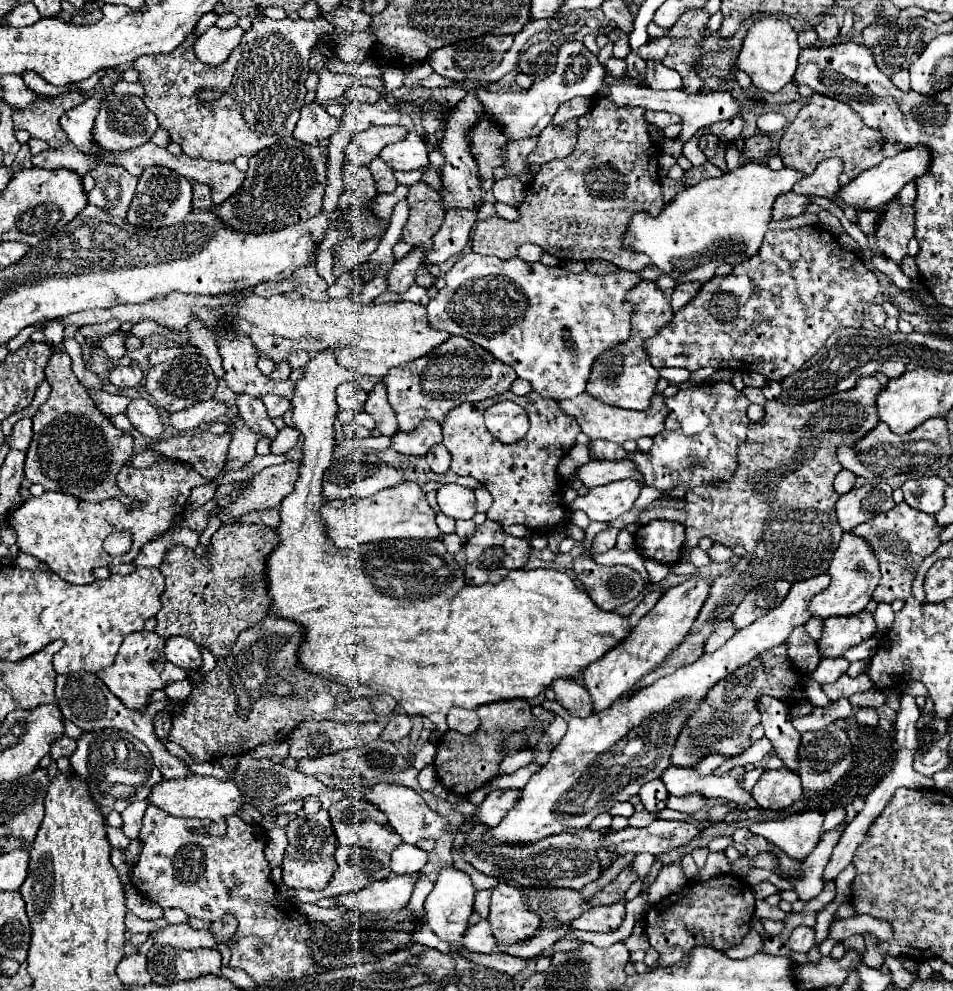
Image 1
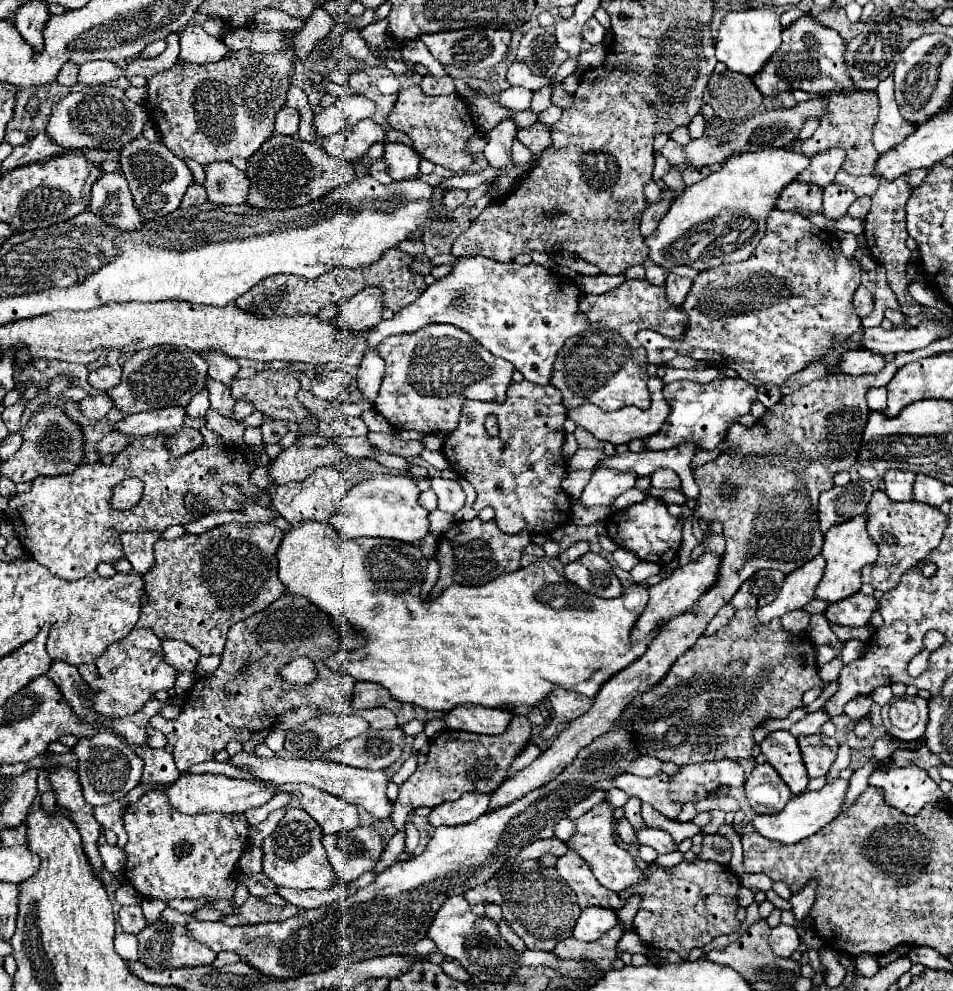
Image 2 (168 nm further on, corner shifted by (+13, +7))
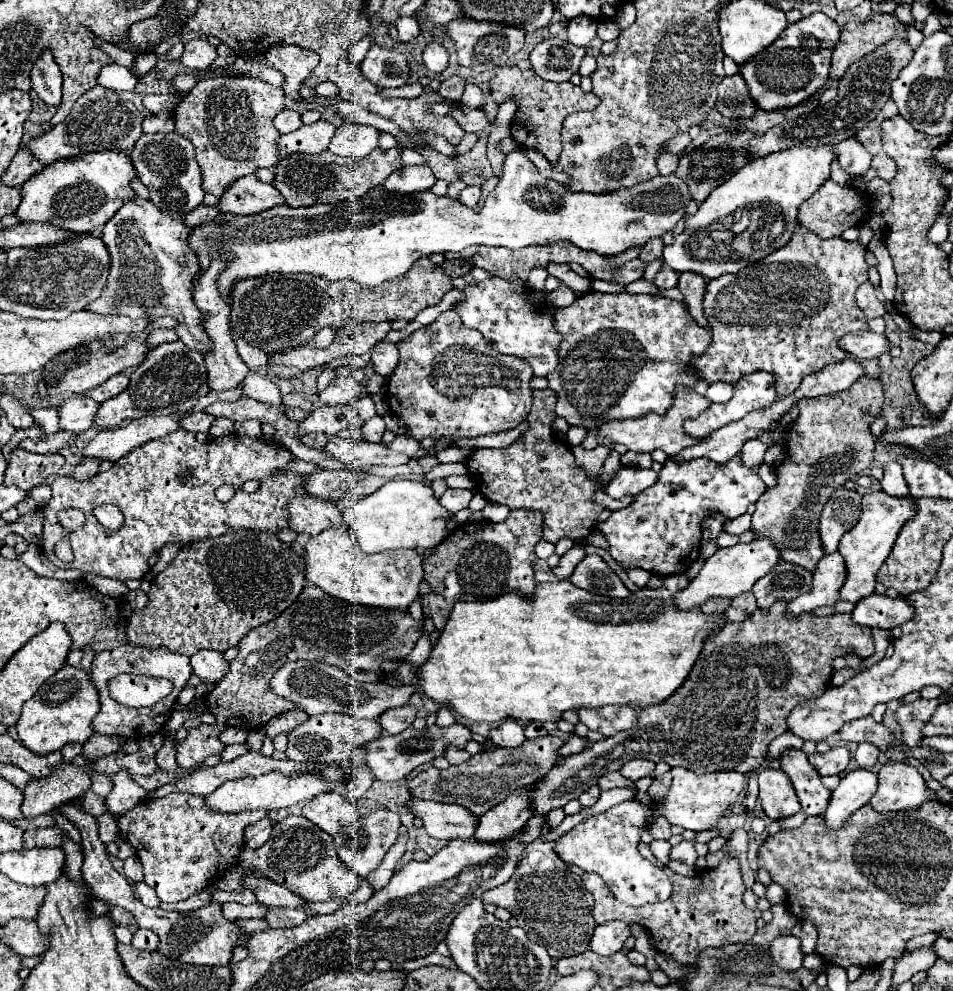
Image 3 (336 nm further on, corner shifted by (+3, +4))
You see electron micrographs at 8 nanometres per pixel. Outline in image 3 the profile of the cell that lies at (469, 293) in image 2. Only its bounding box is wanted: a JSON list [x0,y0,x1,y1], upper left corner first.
[453,276,563,376]

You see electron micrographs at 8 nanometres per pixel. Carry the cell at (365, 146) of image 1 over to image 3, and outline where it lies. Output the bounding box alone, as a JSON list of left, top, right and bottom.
[329,124,379,160]

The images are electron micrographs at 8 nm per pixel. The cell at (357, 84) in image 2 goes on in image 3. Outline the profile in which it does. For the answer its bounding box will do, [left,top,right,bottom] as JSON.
[361,44,409,88]

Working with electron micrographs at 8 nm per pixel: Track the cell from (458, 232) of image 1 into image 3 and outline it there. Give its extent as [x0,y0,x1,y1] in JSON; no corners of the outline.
[459,186,481,208]

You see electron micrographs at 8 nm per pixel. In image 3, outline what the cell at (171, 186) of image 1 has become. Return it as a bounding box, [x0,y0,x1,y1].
[131,132,205,216]

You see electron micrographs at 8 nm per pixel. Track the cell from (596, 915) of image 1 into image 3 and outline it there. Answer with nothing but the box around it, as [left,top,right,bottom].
[591,922,631,956]

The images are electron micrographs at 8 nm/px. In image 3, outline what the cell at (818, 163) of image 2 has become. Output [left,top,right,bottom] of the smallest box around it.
[835,136,873,176]

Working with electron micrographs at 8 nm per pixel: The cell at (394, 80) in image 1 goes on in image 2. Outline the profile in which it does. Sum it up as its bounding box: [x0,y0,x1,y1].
[383,143,419,181]

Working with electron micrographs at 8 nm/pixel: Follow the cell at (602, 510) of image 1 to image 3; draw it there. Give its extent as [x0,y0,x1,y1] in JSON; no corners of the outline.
[607,466,657,498]

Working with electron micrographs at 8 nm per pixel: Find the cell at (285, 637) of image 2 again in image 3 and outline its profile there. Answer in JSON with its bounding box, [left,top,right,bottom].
[175,584,421,770]

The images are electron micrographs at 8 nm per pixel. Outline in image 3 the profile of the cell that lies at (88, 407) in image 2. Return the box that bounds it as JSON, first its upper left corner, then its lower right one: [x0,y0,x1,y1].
[49,396,99,432]

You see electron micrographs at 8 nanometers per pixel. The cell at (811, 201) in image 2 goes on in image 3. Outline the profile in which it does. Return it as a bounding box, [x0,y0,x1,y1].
[799,180,871,238]

